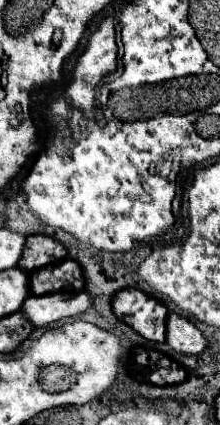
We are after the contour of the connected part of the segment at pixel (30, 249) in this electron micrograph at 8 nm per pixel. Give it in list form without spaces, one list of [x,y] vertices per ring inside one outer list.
[[[29,235],[25,243],[25,253],[21,255],[21,261],[17,263],[17,267],[31,273],[33,269],[53,265],[57,261],[63,261],[65,257],[67,257],[65,247],[57,243],[53,237]]]

